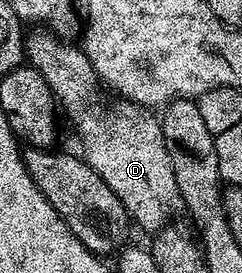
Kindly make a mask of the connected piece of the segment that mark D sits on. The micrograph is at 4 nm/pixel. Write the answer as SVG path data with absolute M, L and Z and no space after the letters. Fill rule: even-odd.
M48 30L32 31L24 41L27 63L46 78L63 115L65 112L72 119L84 147L82 159L118 194L135 227L145 228L148 234L159 232L171 216L181 215L184 207L159 119L144 105L123 98L117 99L117 104L99 104L95 100L98 77L83 47L63 44L56 37L59 35Z

